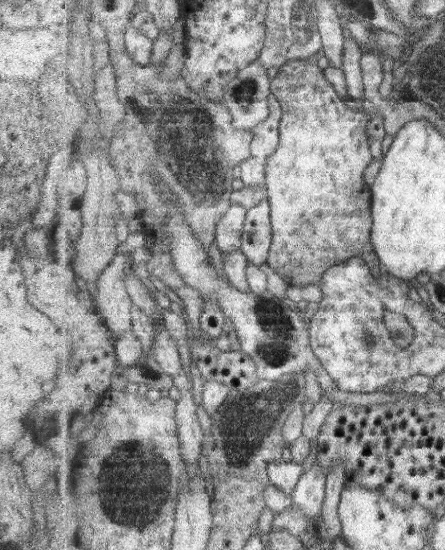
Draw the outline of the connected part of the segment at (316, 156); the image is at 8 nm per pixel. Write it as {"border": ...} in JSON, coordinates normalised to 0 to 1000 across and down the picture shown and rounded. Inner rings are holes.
{"border":[[[717,100],[692,107],[658,107],[616,142],[611,167],[638,193],[636,262],[604,295],[602,349],[613,376],[618,415],[604,482],[654,518],[690,520],[728,513],[730,496],[769,471],[825,476],[852,505],[863,502],[861,478],[838,436],[840,360],[838,336],[820,331],[820,313],[845,287],[836,273],[829,224],[840,207],[820,204],[787,178],[766,175],[753,153],[717,120]]]}

